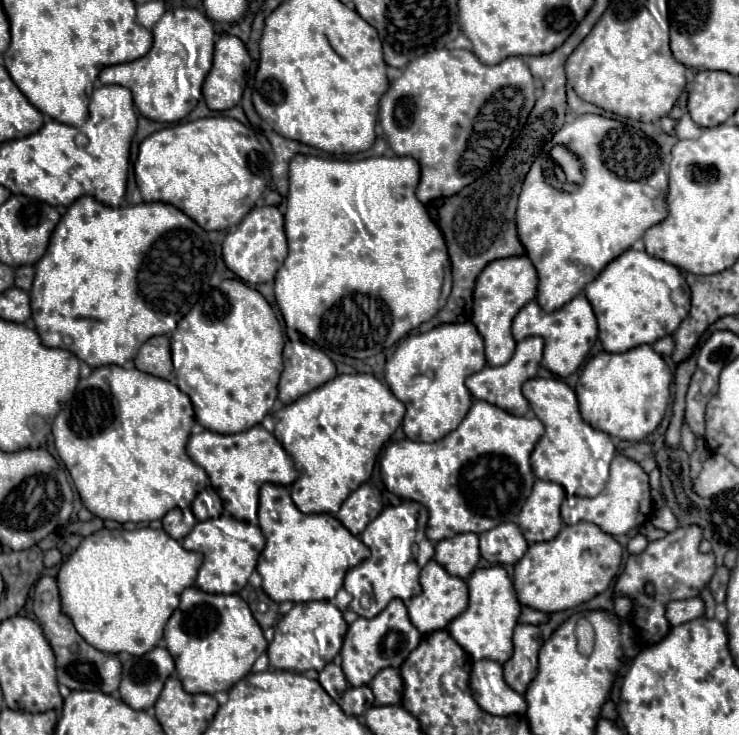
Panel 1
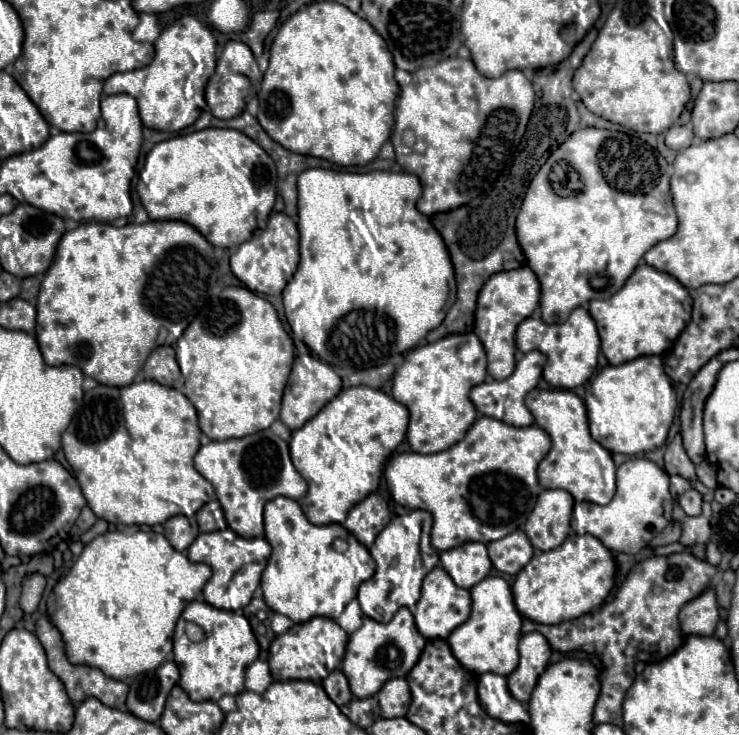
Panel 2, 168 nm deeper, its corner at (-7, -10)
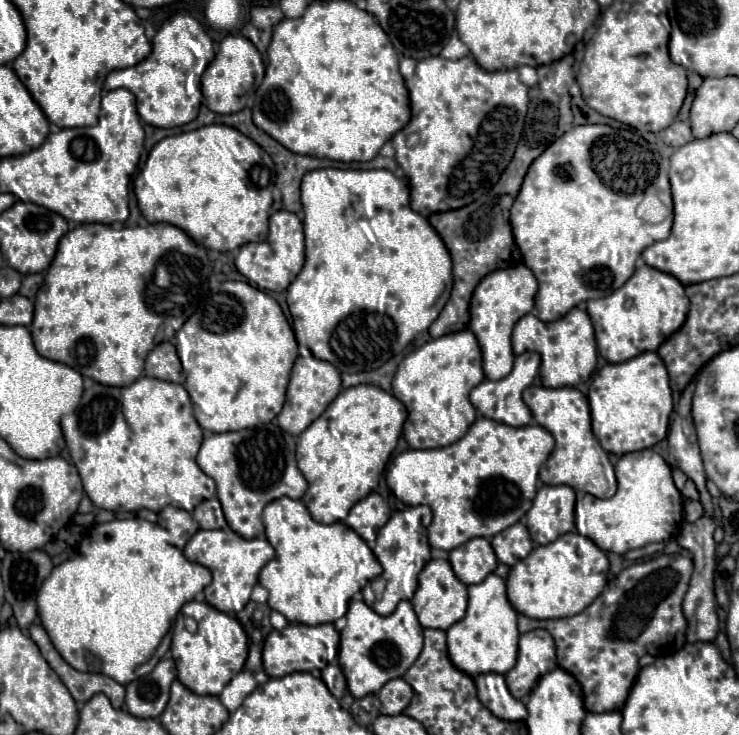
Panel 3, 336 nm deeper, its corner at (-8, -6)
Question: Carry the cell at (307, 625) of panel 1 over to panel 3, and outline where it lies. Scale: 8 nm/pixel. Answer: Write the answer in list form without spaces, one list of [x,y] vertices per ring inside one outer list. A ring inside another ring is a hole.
[[[290,623],[288,627],[280,631],[272,631],[266,641],[264,641],[264,671],[270,677],[284,677],[296,671],[314,671],[314,669],[324,669],[328,663],[332,663],[338,657],[338,645],[340,645],[340,633],[332,623],[322,623],[322,625],[300,625],[300,623]]]

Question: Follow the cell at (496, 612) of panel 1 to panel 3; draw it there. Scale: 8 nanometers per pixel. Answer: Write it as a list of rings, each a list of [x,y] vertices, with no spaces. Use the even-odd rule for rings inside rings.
[[[488,575],[482,583],[468,585],[468,611],[462,621],[454,623],[448,635],[448,653],[452,663],[470,677],[482,673],[508,673],[518,657],[518,613],[508,603],[506,583],[498,575]]]

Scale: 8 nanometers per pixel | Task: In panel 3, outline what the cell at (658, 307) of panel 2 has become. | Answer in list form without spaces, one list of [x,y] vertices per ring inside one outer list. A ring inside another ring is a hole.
[[[642,265],[612,295],[590,299],[586,311],[596,329],[600,355],[610,363],[622,363],[644,351],[656,351],[664,339],[680,329],[688,315],[688,307],[690,303],[684,293],[684,285],[674,275]]]

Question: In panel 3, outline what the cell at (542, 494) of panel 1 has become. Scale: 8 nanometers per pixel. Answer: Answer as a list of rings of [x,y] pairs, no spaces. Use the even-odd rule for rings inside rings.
[[[544,485],[536,493],[526,526],[535,545],[548,545],[574,529],[574,491],[567,485]]]

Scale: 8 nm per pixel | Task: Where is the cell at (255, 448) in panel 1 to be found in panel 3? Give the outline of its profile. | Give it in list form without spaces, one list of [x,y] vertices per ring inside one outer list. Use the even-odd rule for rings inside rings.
[[[276,423],[250,427],[244,431],[216,433],[204,439],[196,463],[198,467],[216,481],[218,499],[224,509],[224,517],[232,531],[244,539],[262,539],[262,509],[278,499],[288,495],[290,499],[300,499],[308,489],[306,479],[296,467],[296,439],[282,431]]]

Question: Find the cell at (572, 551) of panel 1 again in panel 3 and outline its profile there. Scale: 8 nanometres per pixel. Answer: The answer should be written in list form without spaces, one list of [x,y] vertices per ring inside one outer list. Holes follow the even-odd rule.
[[[570,531],[548,545],[538,545],[520,563],[516,563],[506,579],[508,599],[512,607],[532,619],[560,619],[584,611],[606,585],[608,557],[592,539]]]

